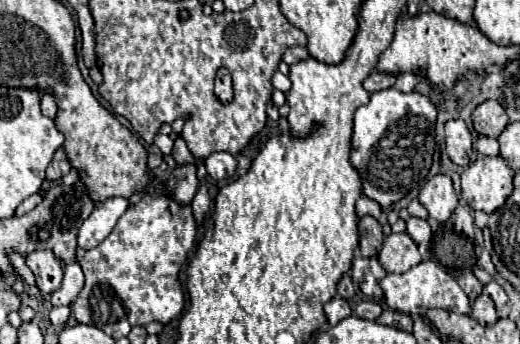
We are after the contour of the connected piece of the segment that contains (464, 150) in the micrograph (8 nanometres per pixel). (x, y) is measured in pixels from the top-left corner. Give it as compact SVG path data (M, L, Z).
M449 120L445 124L445 144L449 158L459 164L467 166L471 160L471 132L463 120Z

